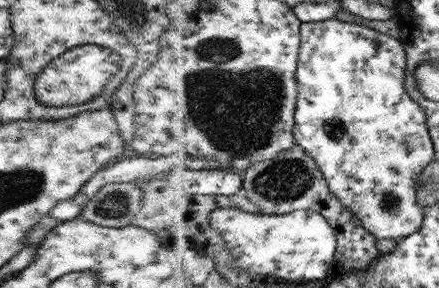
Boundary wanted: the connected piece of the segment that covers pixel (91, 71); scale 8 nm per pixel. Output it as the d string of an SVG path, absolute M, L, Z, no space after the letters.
M84 44L65 51L51 60L35 81L35 96L42 105L50 107L83 105L103 92L118 73L121 57L111 49L96 44Z

